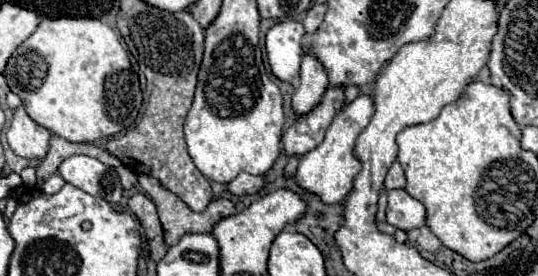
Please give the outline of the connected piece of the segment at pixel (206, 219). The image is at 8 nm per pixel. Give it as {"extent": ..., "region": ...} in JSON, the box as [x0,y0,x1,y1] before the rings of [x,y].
{"extent":[139,175,235,247],"region":[[[139,175],[139,185],[151,195],[151,199],[155,201],[157,205],[157,211],[159,211],[159,219],[163,223],[163,229],[165,229],[165,243],[167,247],[175,245],[183,235],[187,233],[211,233],[215,223],[229,217],[229,215],[235,215],[235,205],[229,201],[229,199],[217,199],[217,201],[211,201],[209,207],[203,211],[203,213],[195,213],[191,211],[175,193],[167,191],[155,177],[151,175]]]}

